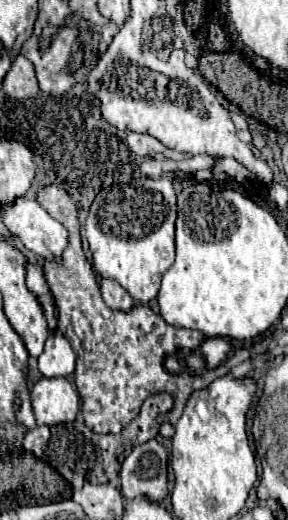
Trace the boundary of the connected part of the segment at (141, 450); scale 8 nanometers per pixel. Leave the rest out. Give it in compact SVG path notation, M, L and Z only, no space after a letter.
M156 440L138 444L122 464L122 496L132 500L146 494L160 502L168 494L168 456Z

